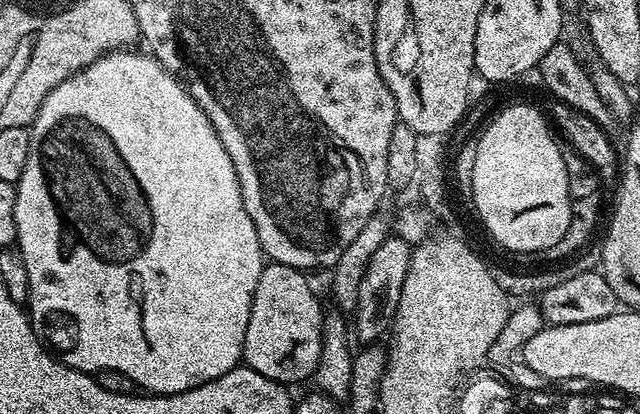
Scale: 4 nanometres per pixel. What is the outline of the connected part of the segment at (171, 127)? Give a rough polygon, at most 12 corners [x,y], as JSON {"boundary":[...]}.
{"boundary":[[153,55],[40,106],[30,325],[171,396],[239,367],[264,267]]}

